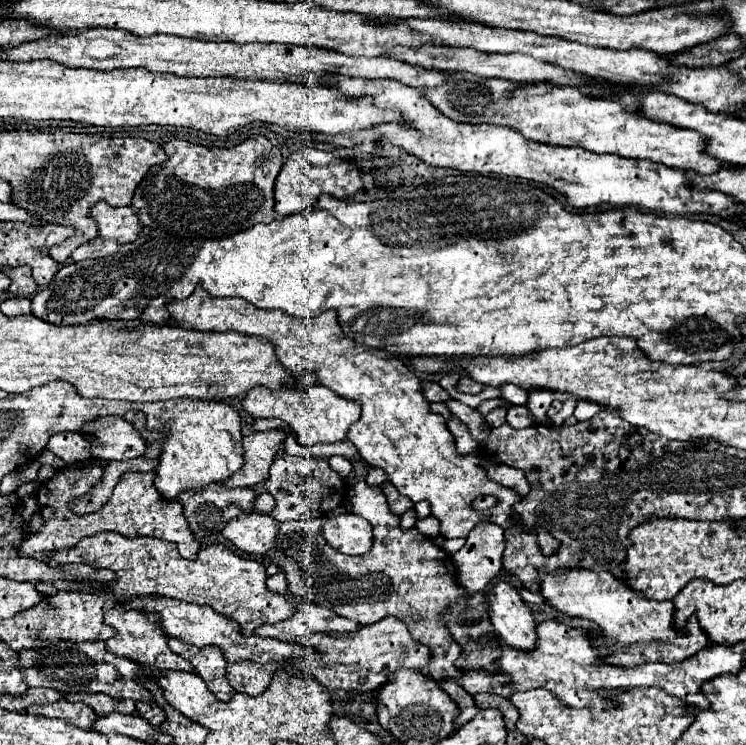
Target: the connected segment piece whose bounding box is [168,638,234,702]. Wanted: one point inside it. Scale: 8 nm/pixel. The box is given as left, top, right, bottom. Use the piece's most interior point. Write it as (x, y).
(209, 664)

